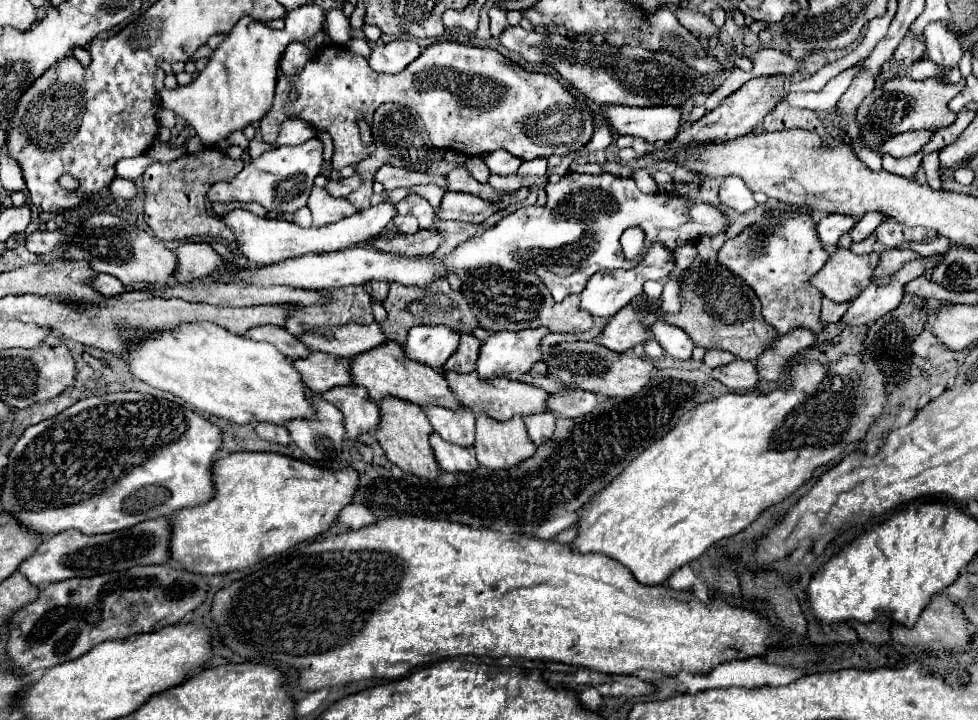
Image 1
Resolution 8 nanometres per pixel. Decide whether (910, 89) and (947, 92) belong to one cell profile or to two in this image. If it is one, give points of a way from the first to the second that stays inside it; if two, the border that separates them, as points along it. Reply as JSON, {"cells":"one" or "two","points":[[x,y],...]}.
{"cells":"one","points":[[928,89]]}

